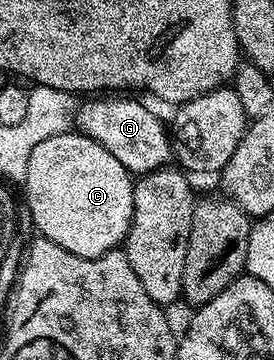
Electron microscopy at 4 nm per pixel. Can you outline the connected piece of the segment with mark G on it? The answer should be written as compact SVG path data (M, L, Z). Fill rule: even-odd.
M108 94L103 98L85 99L88 101L85 104L83 101L76 110L75 131L110 150L110 154L114 154L114 158L118 158L118 162L122 162L122 166L126 166L126 170L133 174L165 167L173 159L172 141L165 122L163 124L146 105L120 96L123 95Z

